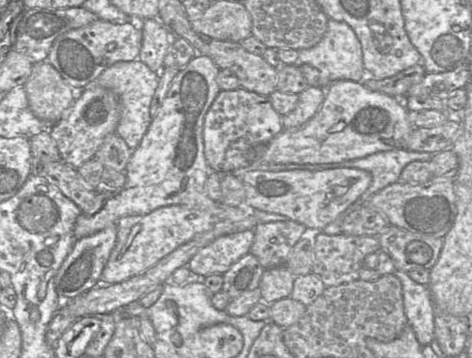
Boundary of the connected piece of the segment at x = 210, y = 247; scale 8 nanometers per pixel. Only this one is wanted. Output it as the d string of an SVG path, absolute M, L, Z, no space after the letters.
M254 230L221 236L200 249L188 263L188 268L194 274L208 277L213 274L224 274L239 259L250 253L254 242Z

